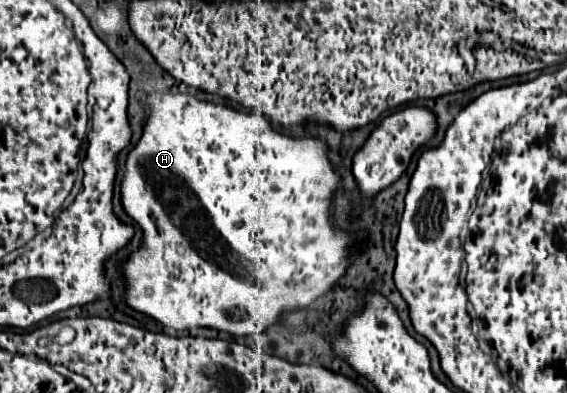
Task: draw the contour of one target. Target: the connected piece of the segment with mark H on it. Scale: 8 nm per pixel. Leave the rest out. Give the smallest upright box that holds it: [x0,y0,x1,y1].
[121,93,363,335]

